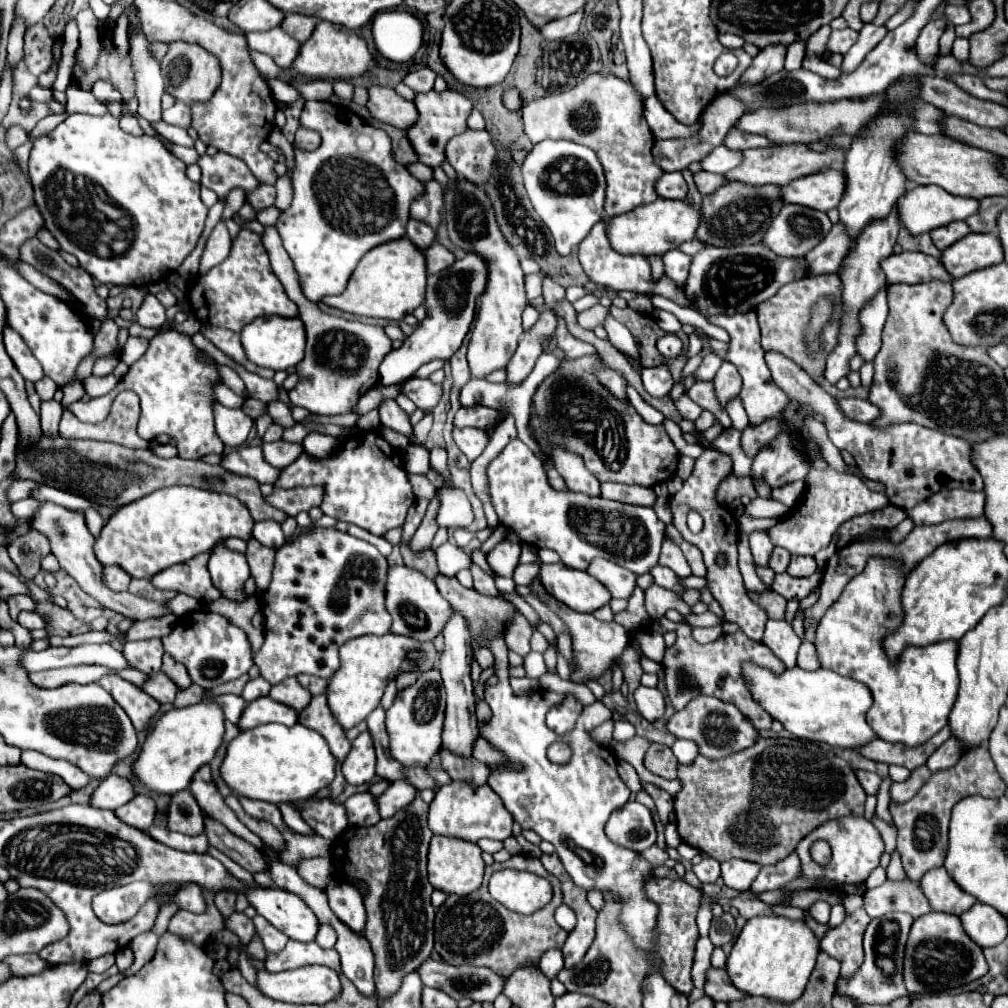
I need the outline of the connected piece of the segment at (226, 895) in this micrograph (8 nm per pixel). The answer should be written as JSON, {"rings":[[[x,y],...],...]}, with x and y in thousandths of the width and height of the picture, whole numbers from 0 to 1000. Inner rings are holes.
{"rings":[[[217,885],[215,889],[213,889],[213,899],[219,903],[219,907],[221,907],[221,911],[225,913],[231,905],[233,905],[233,887],[231,885]]]}

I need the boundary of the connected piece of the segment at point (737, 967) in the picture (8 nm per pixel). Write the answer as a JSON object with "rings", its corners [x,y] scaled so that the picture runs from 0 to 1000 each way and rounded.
{"rings":[[[751,909],[741,913],[721,948],[721,966],[725,976],[743,988],[759,990],[771,996],[785,996],[797,988],[803,968],[809,960],[813,935],[799,915],[777,909]]]}

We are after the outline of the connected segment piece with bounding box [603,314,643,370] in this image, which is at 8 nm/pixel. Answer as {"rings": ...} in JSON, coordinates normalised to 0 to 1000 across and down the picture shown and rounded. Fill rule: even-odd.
{"rings":[[[602,312],[600,319],[598,319],[598,325],[602,329],[602,337],[620,353],[626,353],[632,361],[634,361],[634,367],[638,365],[636,363],[636,355],[634,355],[634,345],[632,345],[632,339],[630,335],[626,333],[626,329],[616,321],[612,319],[606,312]]]}

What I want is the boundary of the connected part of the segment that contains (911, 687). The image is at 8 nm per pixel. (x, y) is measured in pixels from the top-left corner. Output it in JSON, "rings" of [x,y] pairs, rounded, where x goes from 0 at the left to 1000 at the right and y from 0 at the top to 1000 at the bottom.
{"rings":[[[864,554],[860,560],[860,565],[852,571],[848,571],[836,585],[836,589],[822,601],[820,609],[814,613],[813,625],[811,625],[811,647],[814,653],[814,661],[820,665],[826,665],[834,671],[842,671],[846,675],[856,677],[864,688],[866,688],[866,700],[860,706],[860,716],[866,722],[866,726],[878,734],[896,738],[902,742],[914,740],[924,730],[928,730],[941,712],[941,706],[945,702],[945,696],[949,692],[949,661],[947,661],[947,649],[949,649],[949,637],[932,637],[918,643],[900,643],[890,659],[884,659],[878,651],[878,645],[874,643],[874,633],[878,633],[884,625],[888,625],[894,619],[896,607],[894,607],[894,585],[896,585],[896,567],[892,565],[892,558],[880,558]]]}

